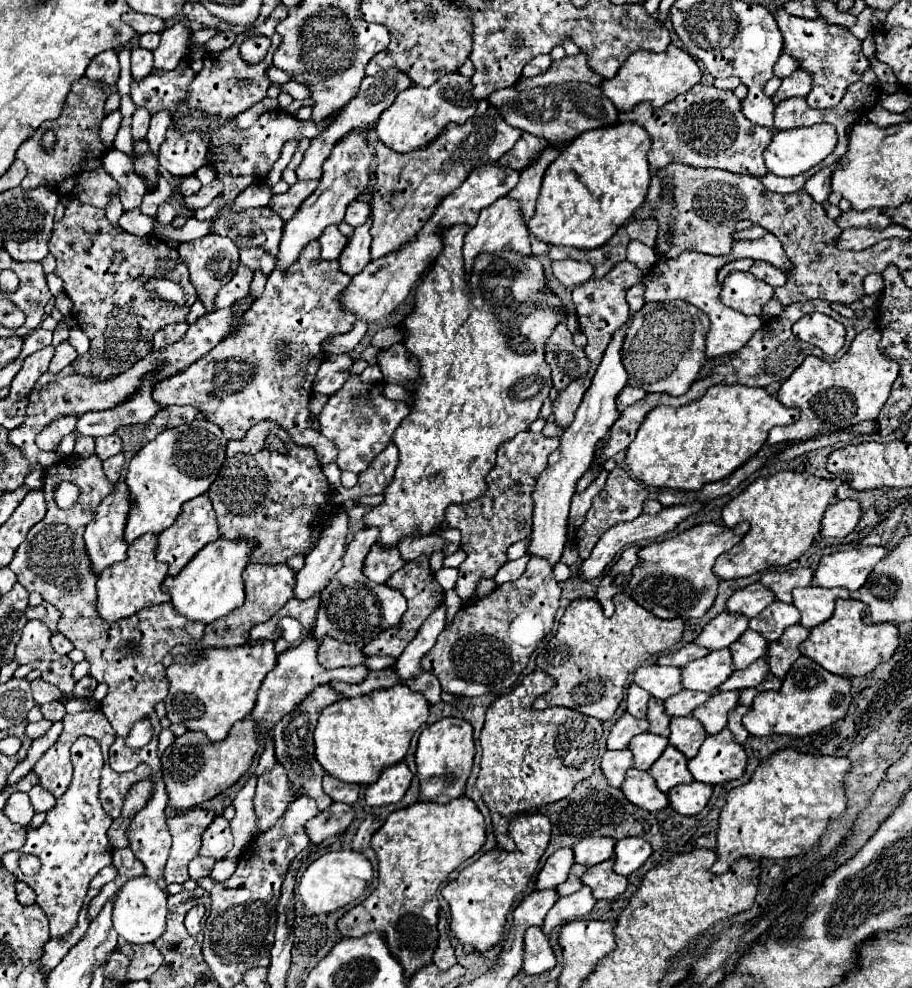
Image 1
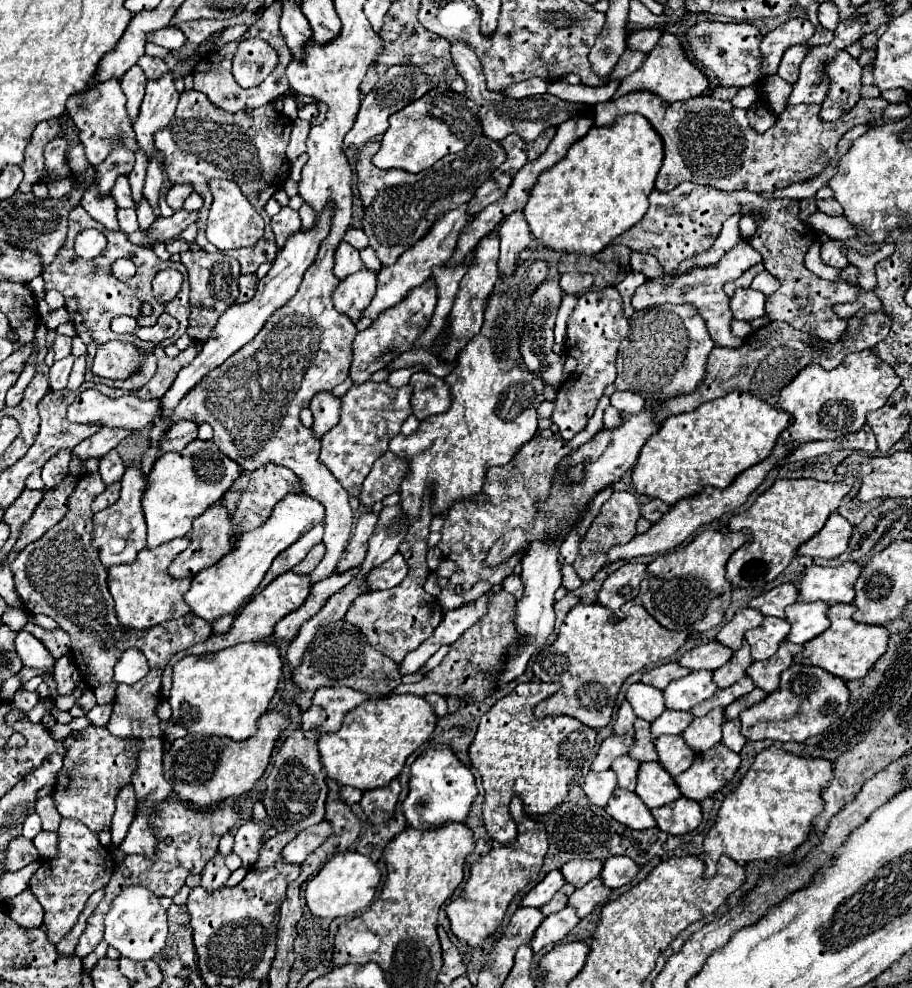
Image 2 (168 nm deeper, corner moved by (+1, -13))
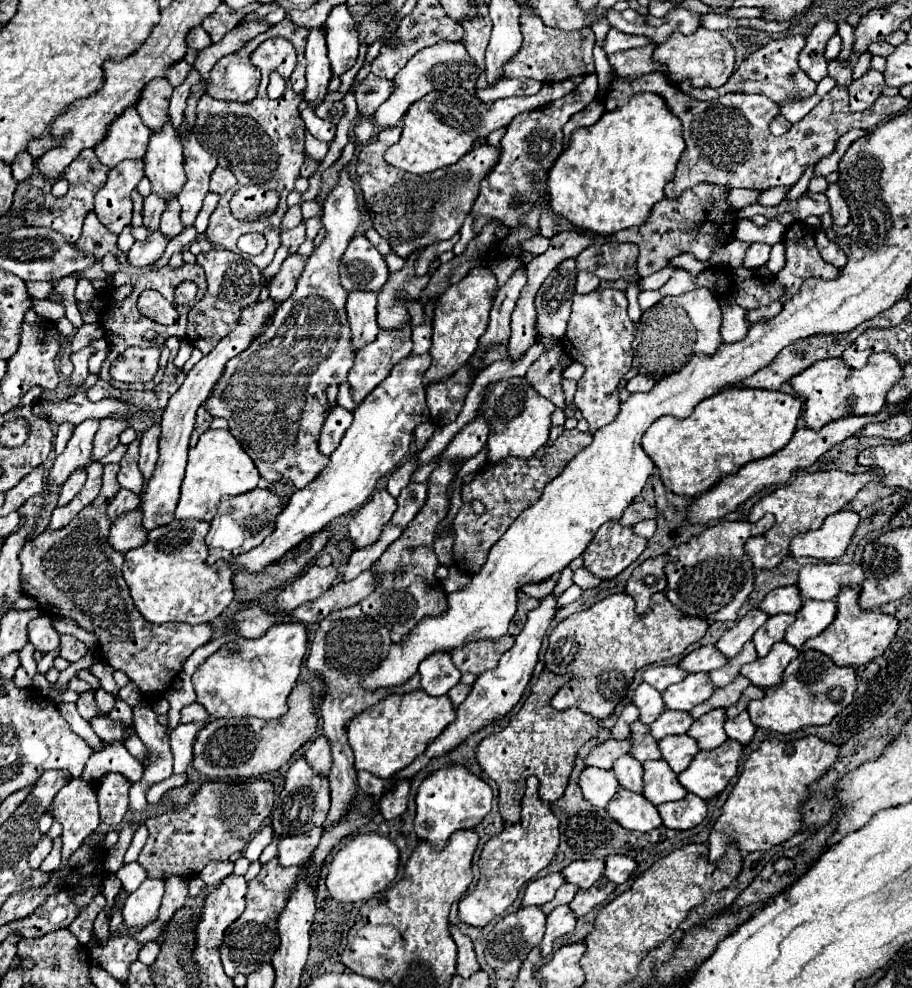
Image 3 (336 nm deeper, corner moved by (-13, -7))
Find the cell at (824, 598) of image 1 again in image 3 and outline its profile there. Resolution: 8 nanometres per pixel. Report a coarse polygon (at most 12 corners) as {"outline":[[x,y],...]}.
{"outline":[[804,600],[784,640],[800,648],[836,618],[836,602]]}

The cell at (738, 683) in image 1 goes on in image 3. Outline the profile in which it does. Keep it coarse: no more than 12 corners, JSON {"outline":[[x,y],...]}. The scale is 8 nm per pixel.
{"outline":[[736,676],[732,684],[716,688],[706,702],[692,708],[690,714],[700,718],[714,708],[728,708],[740,700],[750,680]]}

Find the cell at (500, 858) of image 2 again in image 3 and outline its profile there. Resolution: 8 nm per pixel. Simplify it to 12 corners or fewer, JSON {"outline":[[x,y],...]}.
{"outline":[[526,780],[520,822],[490,838],[480,880],[458,904],[484,928],[544,870],[558,820]]}

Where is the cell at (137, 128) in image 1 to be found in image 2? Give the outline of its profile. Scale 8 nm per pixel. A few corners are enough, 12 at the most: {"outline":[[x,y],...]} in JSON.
{"outline":[[136,154],[134,170],[128,174],[136,206],[142,200],[148,160]]}

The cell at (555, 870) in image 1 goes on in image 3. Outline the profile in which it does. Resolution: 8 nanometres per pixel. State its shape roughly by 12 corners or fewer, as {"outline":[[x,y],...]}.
{"outline":[[560,872],[532,880],[524,906],[550,902],[564,884]]}

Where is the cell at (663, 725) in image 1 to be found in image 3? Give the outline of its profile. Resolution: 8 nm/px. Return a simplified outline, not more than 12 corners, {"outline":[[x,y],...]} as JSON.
{"outline":[[632,724],[630,754],[638,762],[660,760],[650,726]]}

